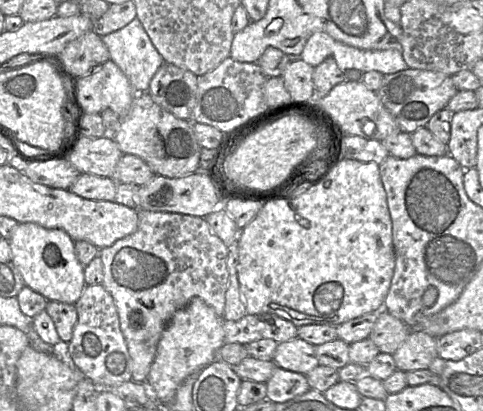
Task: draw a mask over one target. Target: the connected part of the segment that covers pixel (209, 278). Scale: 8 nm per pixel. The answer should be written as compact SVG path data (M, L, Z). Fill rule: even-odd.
M138 209L137 230L110 247L99 250L103 263L102 286L112 296L116 306L120 330L125 338L132 361L132 379L146 381L154 361L162 332L176 311L185 307L194 297L201 298L215 313L223 318L225 293L228 286L228 248L210 229L202 217L179 213L152 212Z

